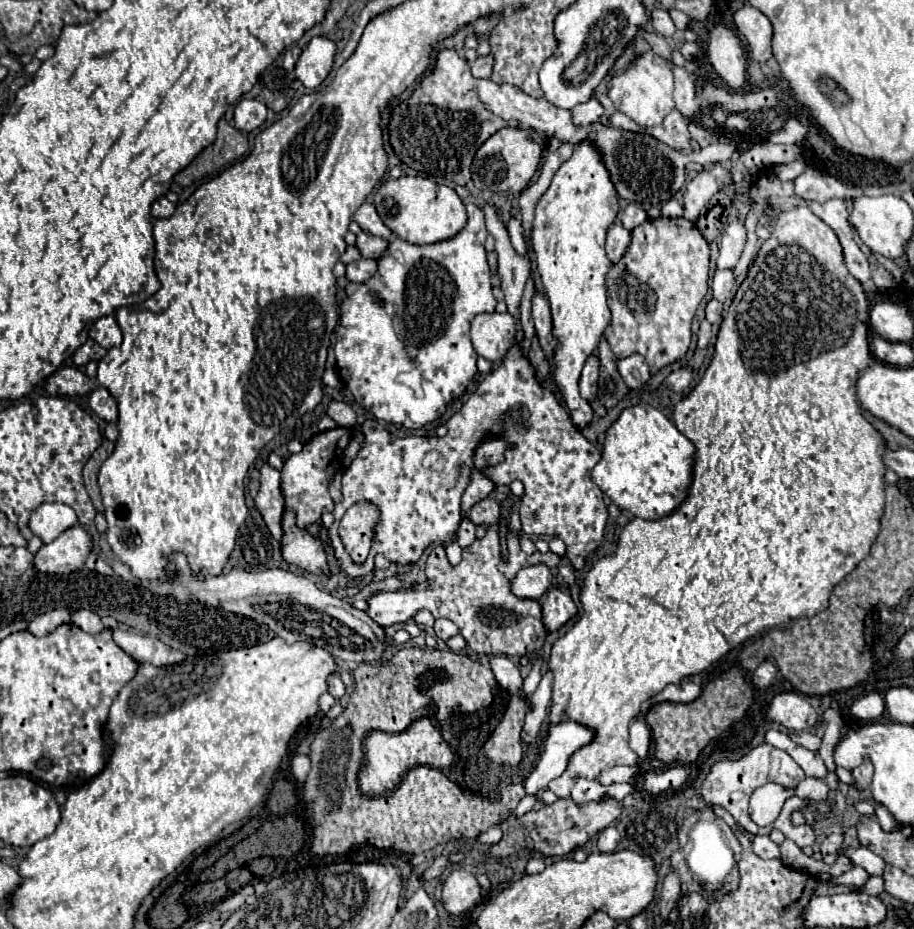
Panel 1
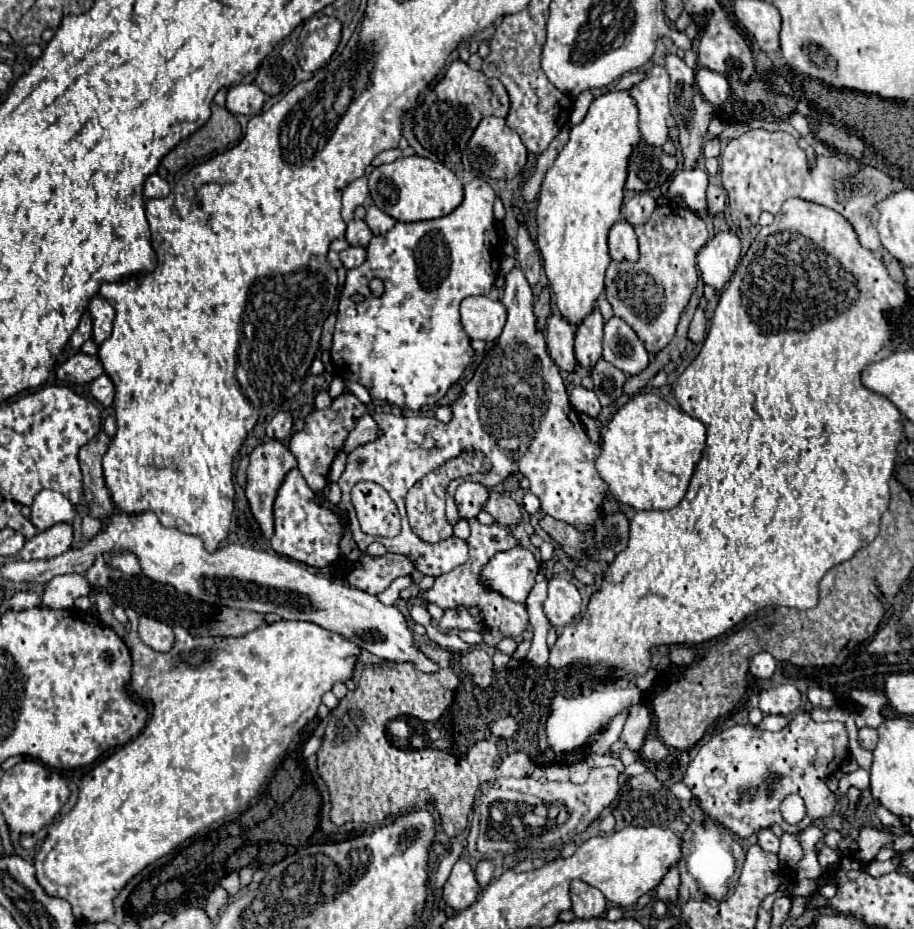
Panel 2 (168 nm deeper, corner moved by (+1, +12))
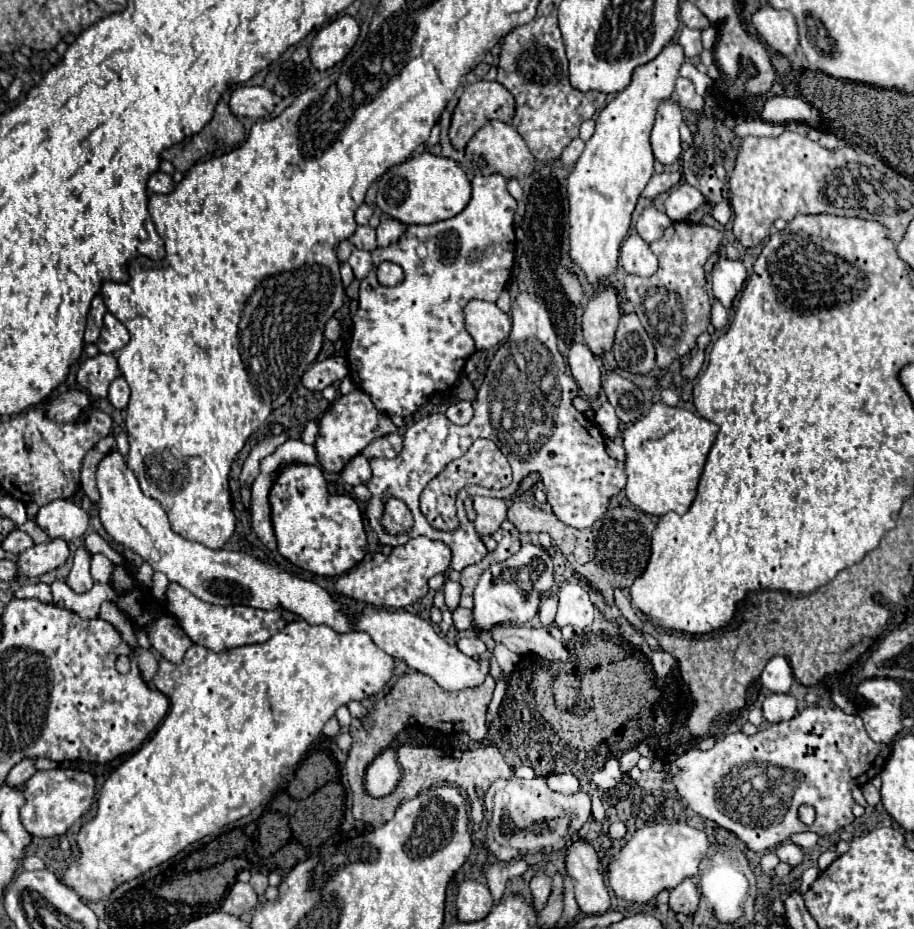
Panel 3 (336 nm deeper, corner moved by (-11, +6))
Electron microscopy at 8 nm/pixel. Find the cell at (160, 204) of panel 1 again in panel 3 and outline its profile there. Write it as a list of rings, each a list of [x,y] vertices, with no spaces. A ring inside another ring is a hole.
[[[154,172],[148,178],[148,192],[150,194],[170,194],[172,190],[174,190],[172,176],[168,176],[164,172]]]

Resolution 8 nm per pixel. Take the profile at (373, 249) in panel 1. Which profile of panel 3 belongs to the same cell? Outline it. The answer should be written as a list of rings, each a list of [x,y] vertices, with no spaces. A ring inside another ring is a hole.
[[[358,226],[354,236],[352,236],[352,244],[356,248],[360,248],[360,250],[368,250],[368,252],[376,250],[378,244],[376,244],[376,232],[374,232],[374,228],[370,228],[370,226]]]

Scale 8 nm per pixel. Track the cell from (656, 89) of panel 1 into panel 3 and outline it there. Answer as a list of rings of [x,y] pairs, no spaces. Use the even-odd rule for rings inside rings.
[[[674,100],[662,102],[656,112],[656,122],[652,128],[652,152],[662,164],[672,164],[680,158],[680,124],[682,110]]]

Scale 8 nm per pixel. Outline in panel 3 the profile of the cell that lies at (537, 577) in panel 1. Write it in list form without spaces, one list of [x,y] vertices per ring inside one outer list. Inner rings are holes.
[[[524,544],[522,550],[504,562],[492,564],[478,580],[474,590],[474,618],[482,630],[496,624],[524,624],[532,620],[540,606],[540,596],[554,584],[554,566],[550,554],[534,544]]]

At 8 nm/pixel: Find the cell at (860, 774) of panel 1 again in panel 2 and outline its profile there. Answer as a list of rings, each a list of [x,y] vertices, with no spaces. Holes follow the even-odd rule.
[[[860,728],[858,730],[858,742],[862,748],[866,750],[874,750],[876,742],[878,742],[878,734],[874,728]]]

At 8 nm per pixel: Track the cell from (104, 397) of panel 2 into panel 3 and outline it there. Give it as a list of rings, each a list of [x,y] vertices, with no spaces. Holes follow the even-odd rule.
[[[120,376],[116,378],[112,384],[110,384],[110,390],[108,390],[108,400],[114,408],[126,408],[128,404],[128,398],[130,398],[130,388],[126,384],[126,380]]]

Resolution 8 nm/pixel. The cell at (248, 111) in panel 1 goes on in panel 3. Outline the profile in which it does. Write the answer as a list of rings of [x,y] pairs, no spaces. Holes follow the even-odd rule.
[[[238,86],[230,98],[230,110],[238,118],[268,118],[274,112],[274,94],[264,86]]]

